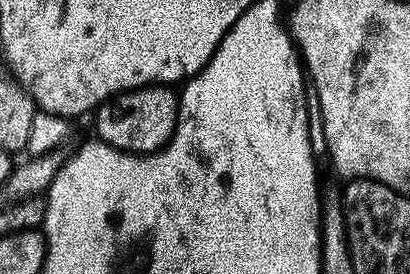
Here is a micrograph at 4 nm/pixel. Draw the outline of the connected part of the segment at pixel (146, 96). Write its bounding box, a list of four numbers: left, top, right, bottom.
[94,85,179,153]

